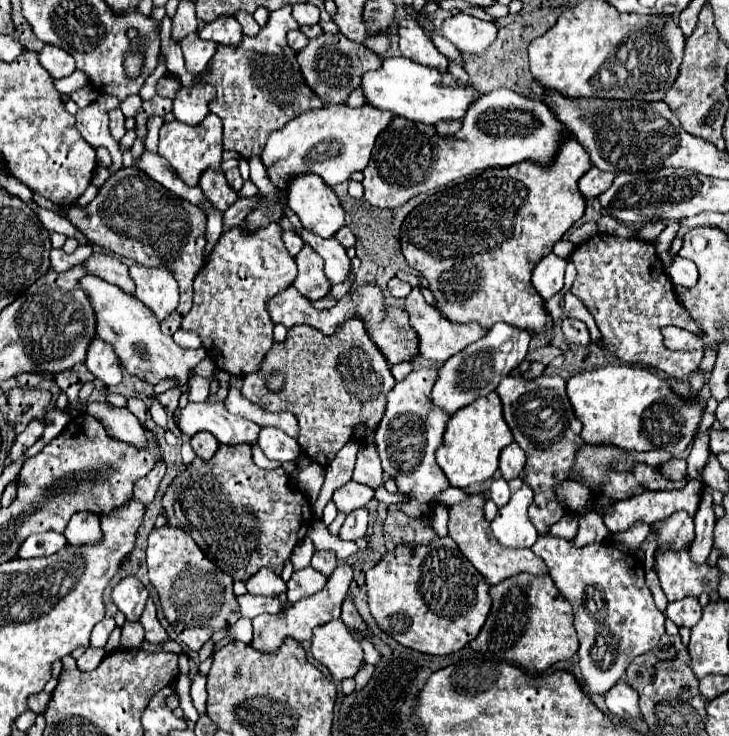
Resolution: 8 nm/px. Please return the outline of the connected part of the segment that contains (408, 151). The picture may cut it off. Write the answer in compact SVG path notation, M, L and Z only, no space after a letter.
M510 89L484 93L482 101L462 119L462 129L452 137L440 137L432 125L394 117L378 135L370 163L362 171L364 199L374 207L394 209L414 195L448 185L474 171L510 167L522 161L548 167L566 139L566 133L566 127L542 101L522 97Z

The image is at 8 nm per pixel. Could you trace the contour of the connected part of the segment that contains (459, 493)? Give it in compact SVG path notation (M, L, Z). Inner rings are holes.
M448 487L448 489L446 489L446 493L442 491L442 493L436 497L436 501L440 501L440 503L446 503L446 505L454 505L454 503L462 501L464 497L468 497L468 493L466 493L466 491L462 491L462 489L456 489L456 487Z

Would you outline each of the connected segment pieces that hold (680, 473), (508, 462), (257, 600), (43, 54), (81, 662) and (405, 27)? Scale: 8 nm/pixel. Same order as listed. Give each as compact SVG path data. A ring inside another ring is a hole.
M673 457L659 469L667 479L679 481L685 478L687 465L685 460Z
M510 443L508 447L502 449L500 453L500 475L510 481L510 479L516 479L522 469L524 469L524 463L526 463L526 457L522 453L522 449L516 445L516 443Z
M242 595L238 597L242 617L256 617L262 613L278 613L282 611L282 603L278 597L260 597L260 595Z
M44 45L44 49L38 53L38 61L40 65L54 77L54 79L62 79L68 77L76 65L74 65L74 57L70 57L70 53L66 53L64 49L58 49L54 45Z
M86 649L86 653L76 659L76 667L82 669L82 671L90 671L90 669L96 669L100 665L100 661L104 659L104 649Z
M412 19L398 21L400 51L404 57L434 69L448 69L448 59L434 47L426 31Z

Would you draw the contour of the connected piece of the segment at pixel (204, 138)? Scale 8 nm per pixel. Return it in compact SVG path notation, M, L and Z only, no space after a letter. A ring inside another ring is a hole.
M210 113L202 125L190 127L184 125L180 121L172 121L172 123L164 123L160 127L160 141L158 141L158 155L162 155L164 159L170 161L172 169L176 171L176 175L190 187L196 187L200 181L200 175L206 169L220 169L222 163L222 123L220 119Z

